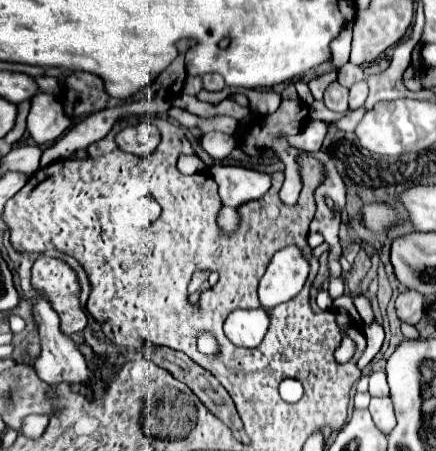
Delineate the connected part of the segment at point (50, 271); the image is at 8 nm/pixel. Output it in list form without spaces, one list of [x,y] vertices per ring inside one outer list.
[[[42,255],[32,266],[31,283],[37,293],[50,297],[62,317],[62,331],[66,335],[84,331],[88,313],[80,305],[80,283],[64,261]]]

